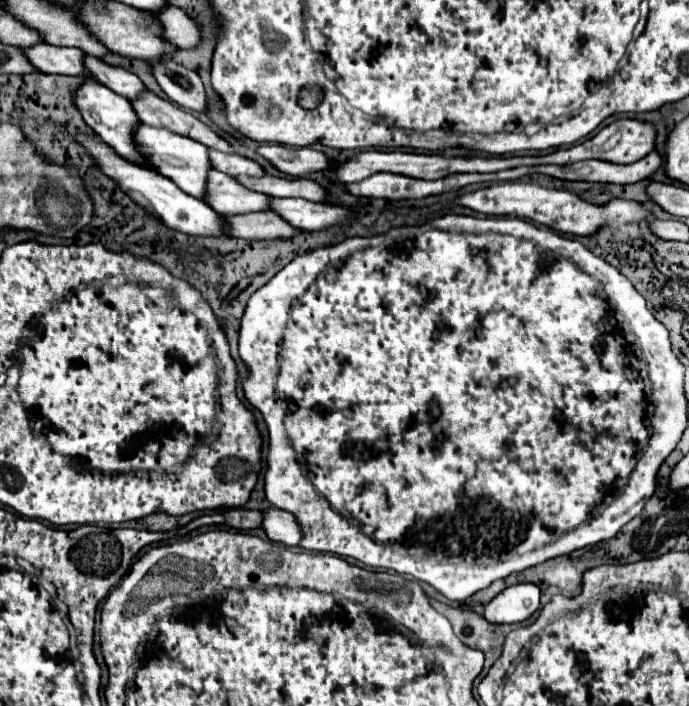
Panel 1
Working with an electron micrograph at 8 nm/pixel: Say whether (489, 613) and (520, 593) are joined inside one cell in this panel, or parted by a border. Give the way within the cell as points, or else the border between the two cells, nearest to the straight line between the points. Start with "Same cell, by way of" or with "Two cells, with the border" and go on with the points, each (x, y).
Same cell, by way of (506, 609)

